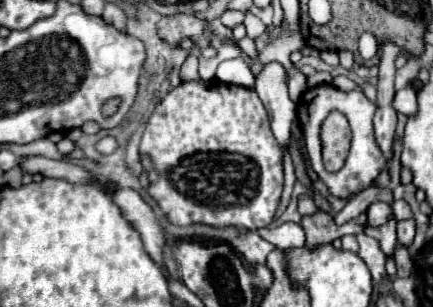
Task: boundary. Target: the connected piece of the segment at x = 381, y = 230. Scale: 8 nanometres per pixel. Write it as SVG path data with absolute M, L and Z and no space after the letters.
M394 214L388 218L388 222L384 222L382 226L378 226L378 228L372 228L372 226L366 226L366 230L364 230L368 236L372 236L372 238L376 238L378 240L378 244L380 244L380 248L382 248L382 252L384 252L384 256L386 258L392 258L392 254L394 254L394 248L396 248L396 218L394 218Z

